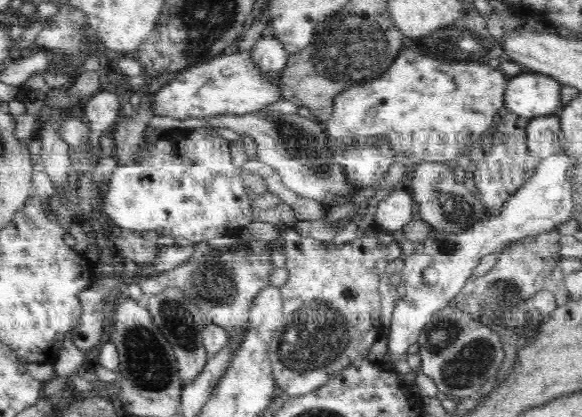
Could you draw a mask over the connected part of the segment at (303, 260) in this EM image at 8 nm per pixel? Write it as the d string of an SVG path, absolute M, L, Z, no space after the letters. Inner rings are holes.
M288 227L280 228L279 242L277 249L285 255L285 268L289 274L288 281L279 287L284 304L284 321L268 346L268 357L276 386L283 390L284 397L295 398L317 390L335 374L351 366L353 360L366 357L369 348L384 337L387 325L381 319L381 306L387 295L381 289L380 276L387 264L404 255L399 244L381 246L374 235L328 248L326 242L301 236L294 228Z

